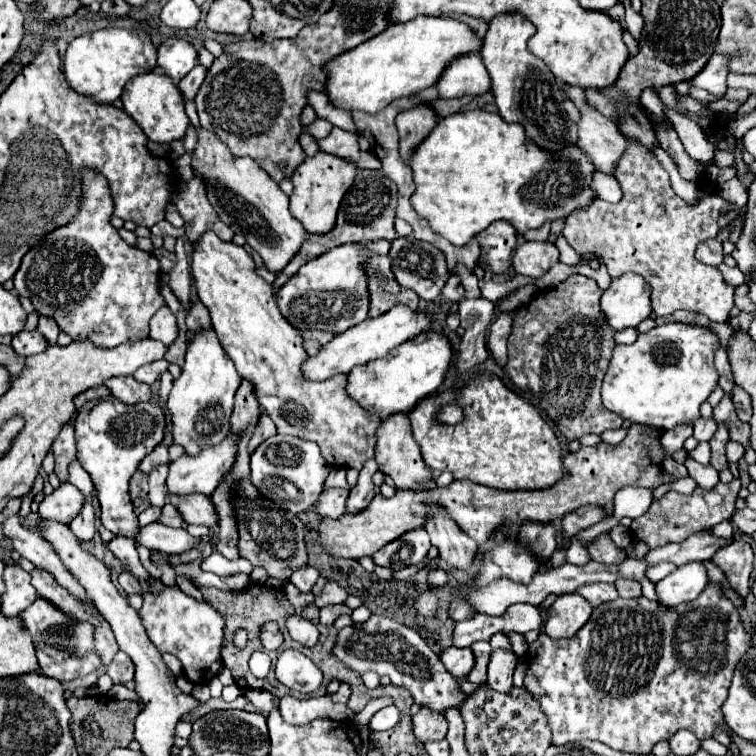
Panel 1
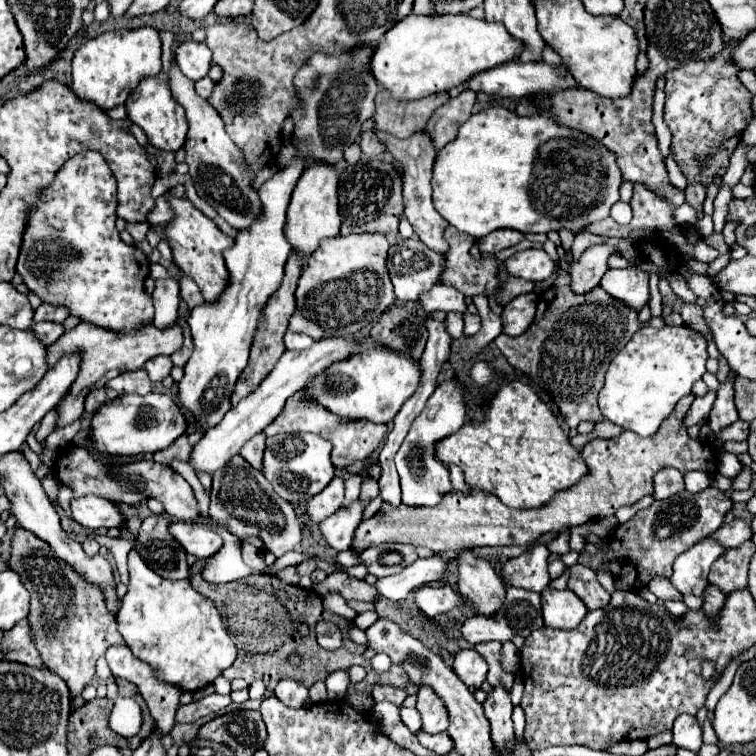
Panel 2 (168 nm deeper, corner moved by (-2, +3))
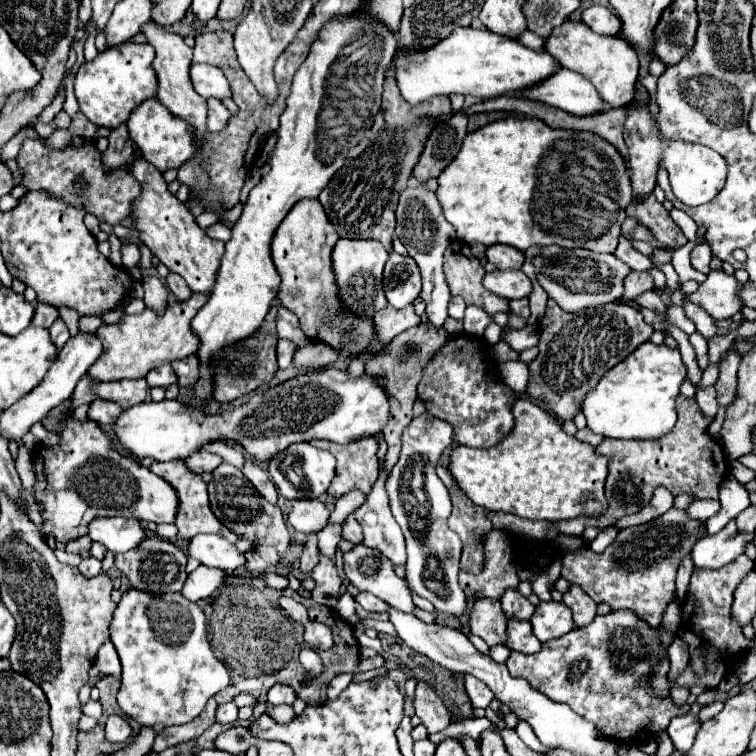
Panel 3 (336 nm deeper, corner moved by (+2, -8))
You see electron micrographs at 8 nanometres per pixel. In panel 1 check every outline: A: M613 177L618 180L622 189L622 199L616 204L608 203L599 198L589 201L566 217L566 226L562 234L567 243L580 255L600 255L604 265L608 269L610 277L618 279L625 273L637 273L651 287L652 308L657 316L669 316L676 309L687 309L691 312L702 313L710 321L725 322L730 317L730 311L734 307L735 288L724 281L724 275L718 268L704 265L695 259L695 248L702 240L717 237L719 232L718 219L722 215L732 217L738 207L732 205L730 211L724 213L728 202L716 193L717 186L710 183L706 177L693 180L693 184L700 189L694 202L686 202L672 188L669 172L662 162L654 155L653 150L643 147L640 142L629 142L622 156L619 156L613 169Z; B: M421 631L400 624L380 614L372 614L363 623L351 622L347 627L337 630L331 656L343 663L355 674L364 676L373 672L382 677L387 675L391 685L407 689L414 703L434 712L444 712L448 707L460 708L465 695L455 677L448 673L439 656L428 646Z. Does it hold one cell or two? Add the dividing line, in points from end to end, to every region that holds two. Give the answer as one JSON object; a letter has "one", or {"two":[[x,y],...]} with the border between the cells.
{"A":"one","B":"one"}

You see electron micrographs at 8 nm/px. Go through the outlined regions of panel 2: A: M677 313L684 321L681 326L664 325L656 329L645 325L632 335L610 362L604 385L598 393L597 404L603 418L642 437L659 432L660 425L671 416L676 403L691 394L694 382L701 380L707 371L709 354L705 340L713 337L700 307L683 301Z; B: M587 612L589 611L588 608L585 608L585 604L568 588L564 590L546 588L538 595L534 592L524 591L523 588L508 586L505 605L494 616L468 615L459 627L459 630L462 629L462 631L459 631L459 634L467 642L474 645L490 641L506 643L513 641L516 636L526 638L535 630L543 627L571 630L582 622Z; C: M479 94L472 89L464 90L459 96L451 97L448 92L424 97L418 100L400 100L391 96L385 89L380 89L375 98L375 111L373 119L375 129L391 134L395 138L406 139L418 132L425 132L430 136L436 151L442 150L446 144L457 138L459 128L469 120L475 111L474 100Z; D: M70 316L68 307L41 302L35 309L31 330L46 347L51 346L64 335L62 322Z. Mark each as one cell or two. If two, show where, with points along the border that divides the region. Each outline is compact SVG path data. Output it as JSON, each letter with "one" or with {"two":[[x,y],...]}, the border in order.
{"A":{"two":[[684,324],[695,329],[706,338]]},"B":{"two":[[539,594],[541,618],[544,626]]},"C":{"two":[[451,97],[431,114],[426,122],[425,131]]},"D":{"two":[[33,323],[44,320],[61,323]]}}

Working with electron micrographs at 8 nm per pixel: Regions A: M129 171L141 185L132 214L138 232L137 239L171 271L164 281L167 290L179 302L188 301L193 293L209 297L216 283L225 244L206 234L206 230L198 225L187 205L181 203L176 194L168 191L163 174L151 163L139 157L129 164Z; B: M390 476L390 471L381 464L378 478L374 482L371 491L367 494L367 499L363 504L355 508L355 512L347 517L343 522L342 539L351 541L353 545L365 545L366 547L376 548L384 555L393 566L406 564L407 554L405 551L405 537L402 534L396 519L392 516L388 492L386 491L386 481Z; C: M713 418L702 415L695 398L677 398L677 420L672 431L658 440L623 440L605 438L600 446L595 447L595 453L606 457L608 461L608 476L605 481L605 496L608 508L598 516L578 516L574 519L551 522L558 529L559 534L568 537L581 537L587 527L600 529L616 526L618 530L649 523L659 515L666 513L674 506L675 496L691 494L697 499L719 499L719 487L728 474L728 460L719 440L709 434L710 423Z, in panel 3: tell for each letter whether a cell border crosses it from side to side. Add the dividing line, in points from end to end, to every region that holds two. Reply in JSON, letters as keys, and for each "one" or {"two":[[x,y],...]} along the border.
{"A":{"two":[[171,273],[178,273],[192,293]]},"B":{"two":[[354,513],[362,532],[361,543]]},"C":{"two":[[675,495],[660,485],[651,494],[646,505],[624,515],[615,525]]}}

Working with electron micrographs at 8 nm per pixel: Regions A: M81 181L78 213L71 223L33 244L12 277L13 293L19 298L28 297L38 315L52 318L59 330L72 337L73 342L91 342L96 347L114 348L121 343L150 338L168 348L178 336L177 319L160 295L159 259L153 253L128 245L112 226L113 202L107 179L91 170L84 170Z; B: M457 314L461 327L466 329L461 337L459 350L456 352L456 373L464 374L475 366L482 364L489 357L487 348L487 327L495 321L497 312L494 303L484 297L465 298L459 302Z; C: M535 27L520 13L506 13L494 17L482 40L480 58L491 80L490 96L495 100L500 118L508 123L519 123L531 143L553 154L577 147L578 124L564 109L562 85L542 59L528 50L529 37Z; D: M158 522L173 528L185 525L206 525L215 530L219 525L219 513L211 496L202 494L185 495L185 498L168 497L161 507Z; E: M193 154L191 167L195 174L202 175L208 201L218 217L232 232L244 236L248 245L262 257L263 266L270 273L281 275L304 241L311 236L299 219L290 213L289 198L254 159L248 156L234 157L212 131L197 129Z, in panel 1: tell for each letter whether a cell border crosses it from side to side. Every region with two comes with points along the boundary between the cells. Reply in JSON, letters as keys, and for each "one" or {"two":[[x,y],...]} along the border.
{"A":{"two":[[165,306],[162,306],[149,319],[149,337]]},"B":"one","C":"one","D":{"two":[[167,501],[177,508],[185,524]]},"E":"one"}

